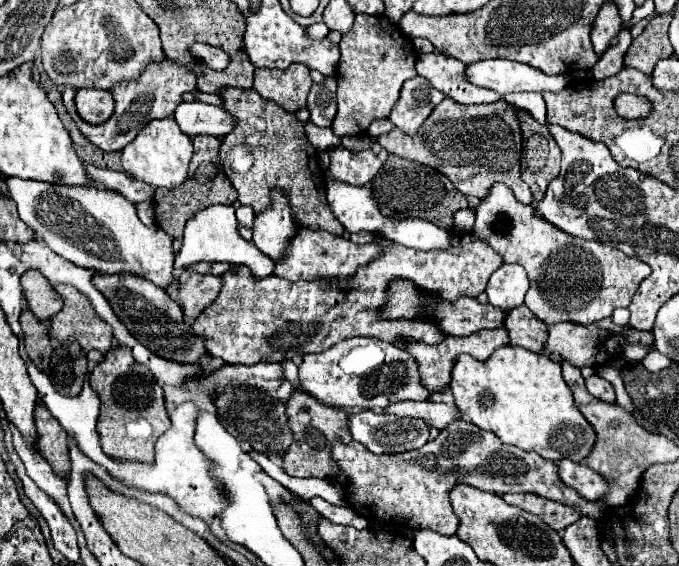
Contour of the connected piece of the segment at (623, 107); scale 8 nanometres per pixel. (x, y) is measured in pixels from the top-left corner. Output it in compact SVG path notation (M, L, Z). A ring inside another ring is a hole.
M619 94L615 100L615 110L623 116L623 118L643 118L647 116L647 112L651 110L651 104L647 104L647 100L635 96L635 94Z

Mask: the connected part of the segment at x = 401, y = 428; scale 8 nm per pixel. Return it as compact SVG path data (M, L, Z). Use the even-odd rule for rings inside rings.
M373 410L349 412L347 420L349 420L349 432L353 440L363 444L373 454L397 454L397 452L417 450L423 444L427 444L427 438L429 438L429 428L427 424L423 424L423 420L397 418L391 414L375 414Z

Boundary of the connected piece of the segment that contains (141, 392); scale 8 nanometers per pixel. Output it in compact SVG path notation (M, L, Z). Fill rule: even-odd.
M127 346L111 348L103 362L97 364L91 372L91 386L101 398L101 414L97 420L97 432L101 436L101 448L113 458L135 458L149 462L153 460L153 444L155 440L171 426L169 414L165 410L165 398L161 386L155 382L151 370L131 356ZM135 418L145 418L153 426L153 434L149 440L137 438L131 440L127 434L127 422Z

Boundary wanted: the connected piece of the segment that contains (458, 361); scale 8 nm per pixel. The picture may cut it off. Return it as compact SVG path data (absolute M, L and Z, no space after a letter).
M513 344L497 348L497 352L493 352L491 358L483 362L471 358L469 354L459 354L453 362L449 388L459 412L463 416L469 416L475 426L493 432L505 444L513 444L521 450L533 450L547 460L569 458L573 462L585 460L595 444L595 430L591 428L591 424L587 424L579 408L575 408L571 390L561 376L561 364L545 354L535 354Z

